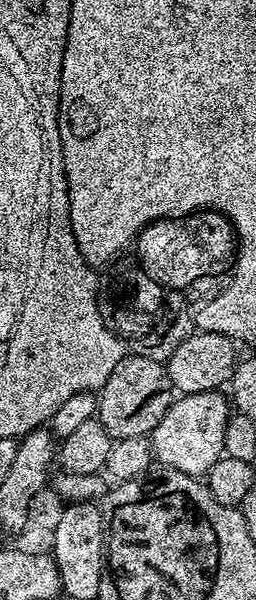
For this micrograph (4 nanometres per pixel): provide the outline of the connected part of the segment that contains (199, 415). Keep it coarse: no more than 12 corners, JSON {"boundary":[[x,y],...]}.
{"boundary":[[220,390],[174,398],[151,432],[169,471],[208,476],[225,455]]}

